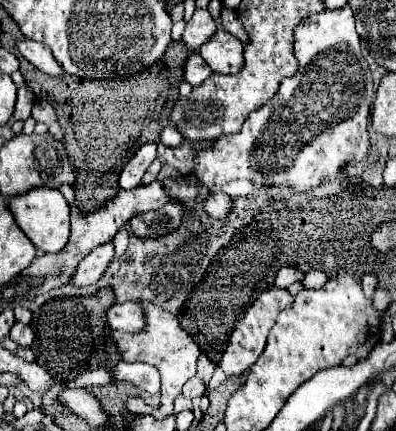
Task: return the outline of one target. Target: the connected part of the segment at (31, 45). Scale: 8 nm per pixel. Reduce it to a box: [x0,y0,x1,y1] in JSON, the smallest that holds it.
[17,40,65,78]

